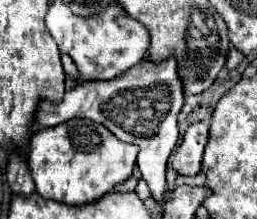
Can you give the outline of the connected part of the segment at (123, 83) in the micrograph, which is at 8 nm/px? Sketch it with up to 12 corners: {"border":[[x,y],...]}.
{"border":[[175,58],[41,100],[33,126],[103,124],[163,200],[183,82]]}

